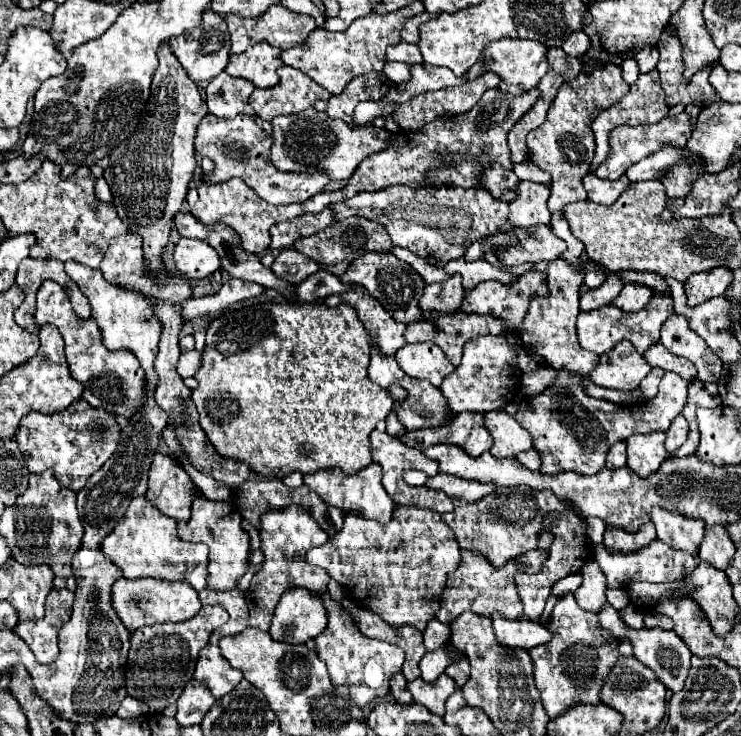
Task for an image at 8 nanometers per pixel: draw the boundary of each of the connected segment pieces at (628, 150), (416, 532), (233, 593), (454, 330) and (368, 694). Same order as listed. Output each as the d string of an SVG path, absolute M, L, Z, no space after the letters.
M680 113L674 117L664 117L662 121L654 123L654 125L636 125L636 127L628 127L628 125L618 125L618 129L610 131L610 155L608 159L596 169L596 175L600 179L620 179L626 169L634 163L638 163L640 159L648 157L650 153L654 153L656 149L660 149L662 145L678 145L684 147L686 141L692 135L692 125L688 123L688 113Z
M396 507L392 521L382 525L378 521L368 521L358 517L358 513L346 513L344 527L330 537L326 545L310 549L306 555L310 565L318 565L328 571L328 575L344 587L344 593L356 605L370 609L374 615L382 617L392 629L410 625L418 631L424 631L428 621L436 619L440 607L440 595L446 587L448 573L460 565L460 547L452 529L440 519L440 513L420 507Z
M204 587L198 595L204 605L220 603L229 614L229 621L210 635L210 643L218 643L222 635L236 635L249 627L248 606L243 592L238 589L217 592Z
M456 311L456 313L448 313L448 315L438 315L438 317L430 317L426 321L418 321L418 323L410 323L406 327L406 341L408 343L418 343L418 341L432 341L436 343L446 357L450 359L450 363L456 367L460 363L462 357L462 347L466 341L480 337L480 335L504 335L508 331L506 321L502 321L502 317L490 317L490 315L476 315L476 313L464 313L464 311Z
M320 593L324 607L328 609L328 627L322 635L316 637L316 653L326 663L330 679L334 685L346 685L350 689L352 701L362 709L374 699L388 695L388 681L394 673L400 671L404 663L404 651L396 645L366 637L360 633L348 611L330 599L328 593Z

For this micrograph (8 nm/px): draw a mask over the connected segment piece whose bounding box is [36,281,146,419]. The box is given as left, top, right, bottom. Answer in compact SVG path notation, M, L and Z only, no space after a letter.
M44 281L38 289L38 301L36 301L36 323L50 323L60 329L64 341L66 341L66 359L70 365L70 373L74 379L78 379L84 385L84 399L96 407L104 409L116 417L130 419L134 413L142 409L146 403L146 375L142 373L142 367L138 365L138 359L128 349L110 351L106 345L102 345L102 331L98 329L96 321L90 317L82 321L66 297L66 291L54 283Z

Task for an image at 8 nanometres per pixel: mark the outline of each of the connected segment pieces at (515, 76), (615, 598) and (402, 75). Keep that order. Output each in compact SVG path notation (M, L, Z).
M498 39L498 41L492 41L484 53L482 53L482 59L488 57L492 59L492 63L488 65L490 71L498 73L500 75L500 89L506 91L506 93L512 93L512 95L520 95L520 93L526 93L530 89L534 89L540 79L546 75L548 71L548 61L546 61L546 45L538 43L538 41L524 41L524 39Z
M608 589L608 591L606 591L606 597L608 597L608 603L610 603L614 609L618 609L618 611L624 609L624 607L630 603L626 589Z
M387 61L383 73L394 84L407 82L410 78L410 65L402 62Z

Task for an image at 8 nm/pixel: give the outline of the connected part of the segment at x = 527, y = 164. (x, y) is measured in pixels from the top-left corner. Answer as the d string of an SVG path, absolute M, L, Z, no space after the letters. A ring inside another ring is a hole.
M522 161L514 167L514 173L518 179L526 179L526 181L536 181L536 183L544 183L548 185L550 181L550 173L540 171L532 161Z

